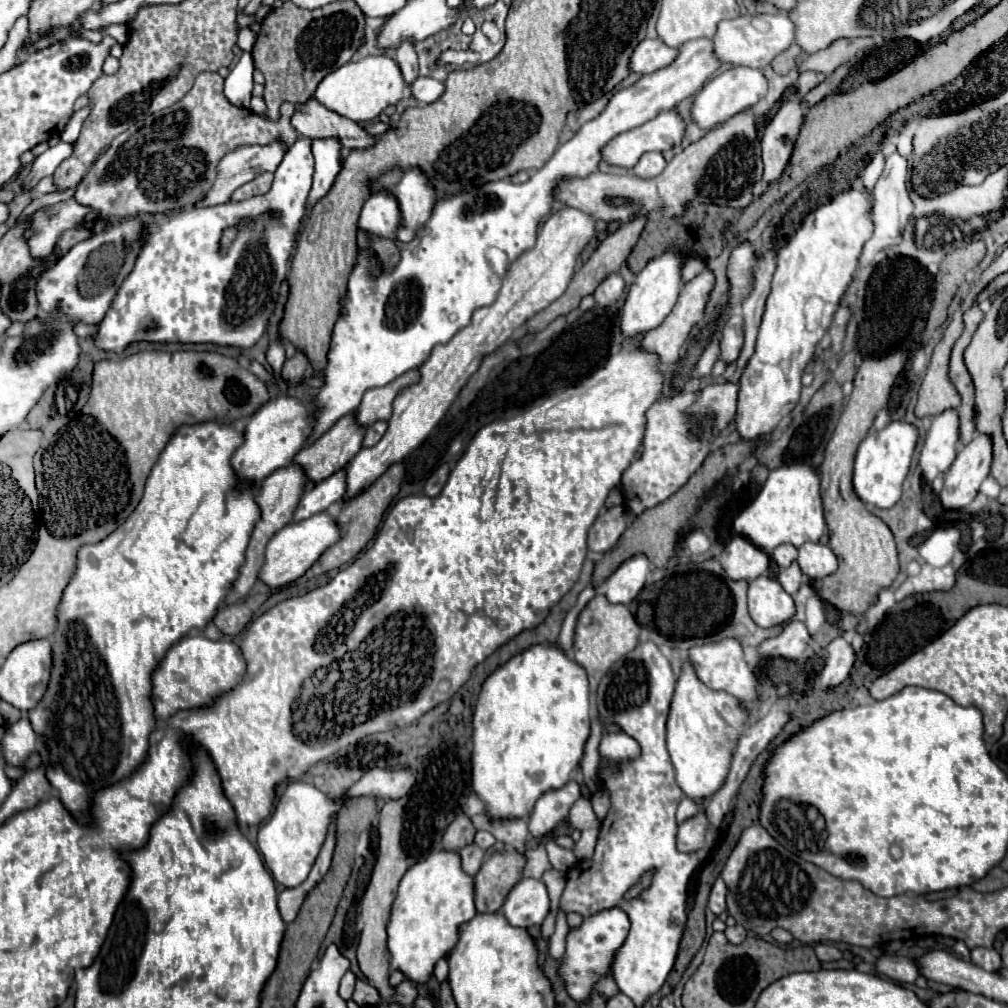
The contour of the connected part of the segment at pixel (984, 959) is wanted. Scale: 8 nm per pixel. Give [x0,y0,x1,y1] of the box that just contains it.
[972,948,1002,972]

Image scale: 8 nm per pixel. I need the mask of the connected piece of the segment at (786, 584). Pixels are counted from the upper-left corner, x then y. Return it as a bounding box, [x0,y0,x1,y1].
[778,562,804,596]

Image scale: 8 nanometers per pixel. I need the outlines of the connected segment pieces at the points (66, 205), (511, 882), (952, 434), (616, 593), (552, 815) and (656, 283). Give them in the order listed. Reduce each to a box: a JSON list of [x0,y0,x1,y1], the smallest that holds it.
[[26,198,92,258],[474,850,526,914],[918,410,958,484],[596,556,652,604],[528,780,582,838],[620,252,686,338]]

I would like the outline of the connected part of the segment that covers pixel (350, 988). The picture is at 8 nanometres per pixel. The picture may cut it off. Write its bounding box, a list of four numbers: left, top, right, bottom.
[340,972,356,1000]

